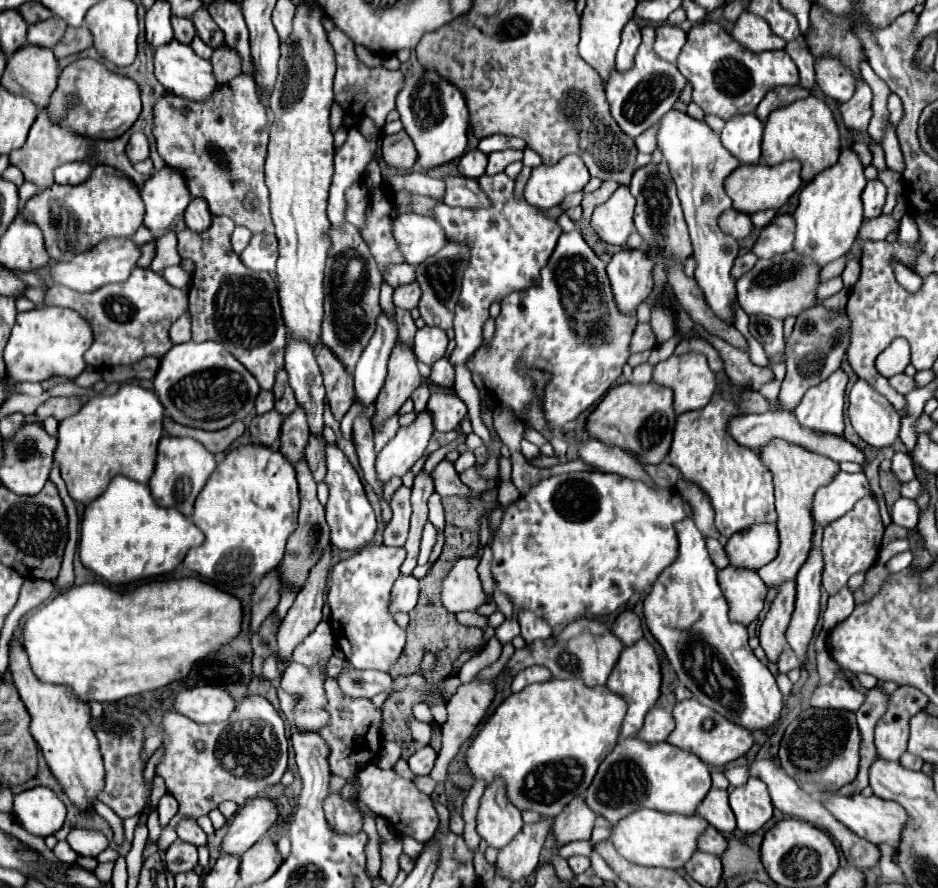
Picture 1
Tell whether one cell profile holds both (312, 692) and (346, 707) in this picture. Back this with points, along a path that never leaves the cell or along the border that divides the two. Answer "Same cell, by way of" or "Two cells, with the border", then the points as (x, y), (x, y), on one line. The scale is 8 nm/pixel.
Two cells, with the border (318, 732), (319, 729), (327, 726), (331, 720), (330, 713), (326, 708), (327, 694), (323, 687), (325, 676)

